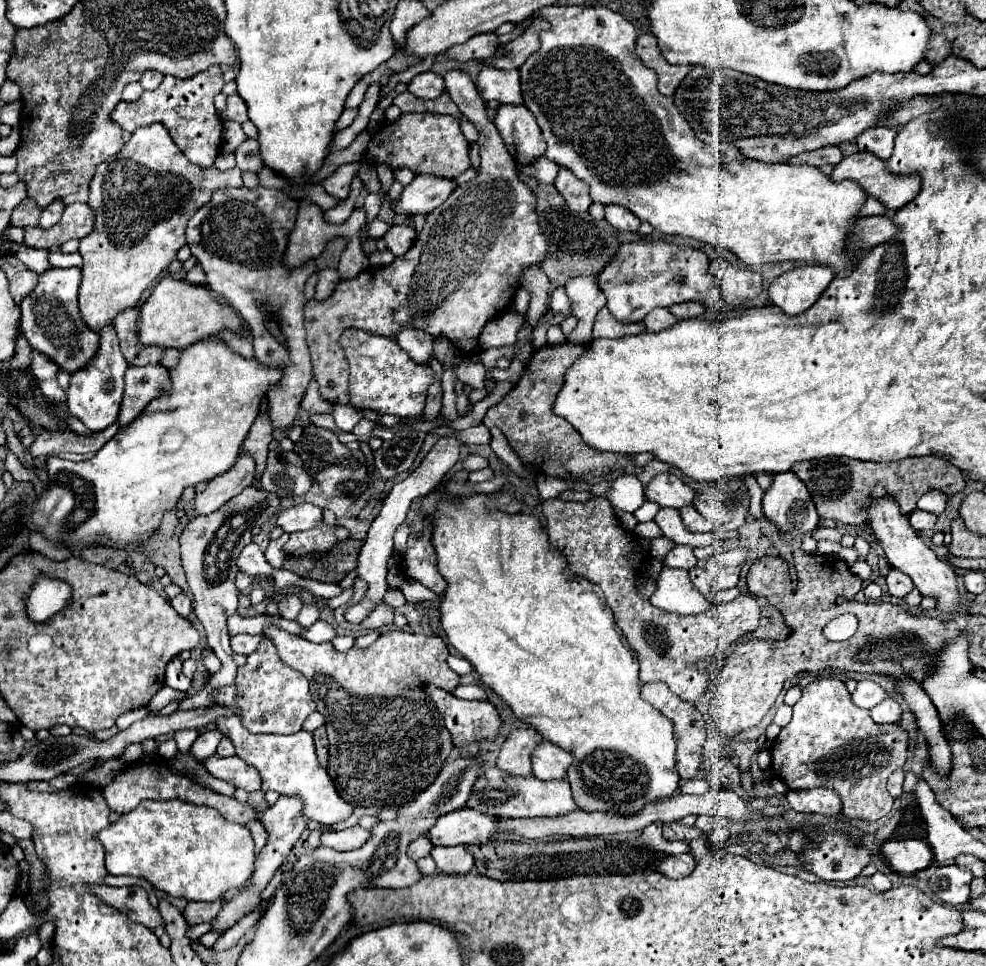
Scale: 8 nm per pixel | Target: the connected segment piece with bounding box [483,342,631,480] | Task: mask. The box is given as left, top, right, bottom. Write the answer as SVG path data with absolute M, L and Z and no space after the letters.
M563 342L557 346L543 346L533 352L531 360L525 366L521 380L513 390L495 406L491 406L483 418L485 426L497 426L509 440L509 446L517 452L523 462L533 464L541 474L563 478L563 480L581 480L585 476L601 476L605 468L625 468L631 462L625 456L593 450L583 442L583 438L567 424L567 420L553 414L553 398L563 386L563 374L569 364L585 352L585 346Z

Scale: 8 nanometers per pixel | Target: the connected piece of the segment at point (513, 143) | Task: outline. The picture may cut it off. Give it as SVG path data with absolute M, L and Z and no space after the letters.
M523 104L499 106L493 124L497 126L509 154L517 164L531 164L541 154L545 154L545 140L541 130L533 114L529 114Z

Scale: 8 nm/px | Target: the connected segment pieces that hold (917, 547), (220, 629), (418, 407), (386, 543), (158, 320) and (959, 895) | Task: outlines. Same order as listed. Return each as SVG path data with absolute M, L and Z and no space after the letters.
M891 494L889 496L881 496L881 498L871 498L869 510L867 510L867 526L871 526L875 538L883 546L885 556L887 556L887 560L889 560L889 564L893 568L897 568L903 574L907 574L923 596L935 596L937 598L937 608L941 612L947 614L947 612L955 610L955 606L959 604L955 572L941 558L937 558L937 554L911 528L909 516L901 514L901 510L897 506L897 500L891 498Z
M249 486L241 494L231 498L227 504L223 504L219 510L215 510L213 514L191 518L179 536L183 570L187 574L187 582L193 592L193 612L199 618L199 622L205 626L207 644L213 648L217 658L223 662L221 670L211 676L209 686L205 690L201 690L199 694L179 702L179 710L193 710L197 706L211 704L209 692L219 690L235 680L237 664L231 658L233 650L229 646L229 632L227 632L225 622L237 610L237 596L239 596L239 590L235 588L235 576L239 572L237 558L239 558L241 550L251 542L251 528L253 528L257 516L275 516L277 508L279 508L277 494Z
M343 330L339 344L349 360L349 404L353 408L393 414L397 418L421 416L425 394L435 382L435 372L427 364L413 362L395 340L365 330Z
M455 434L441 436L439 442L433 446L433 450L423 458L423 462L407 478L403 478L401 482L397 482L391 488L391 492L387 494L387 498L383 502L383 508L381 508L379 516L373 520L373 524L371 524L371 528L367 532L367 540L365 540L361 552L359 552L359 558L357 558L355 574L357 574L357 578L361 578L361 580L365 580L369 584L369 590L367 590L365 600L361 604L347 608L345 614L353 618L351 622L361 622L375 608L375 604L381 602L381 598L383 598L383 594L387 590L387 580L385 580L387 578L387 568L385 568L385 564L387 564L389 556L393 554L393 534L395 534L397 526L405 520L411 502L415 498L419 498L419 496L429 494L435 486L439 486L439 482L443 482L445 474L453 468L453 464L459 458L459 446L461 446L461 442L455 438Z
M163 278L141 306L139 340L143 344L185 350L195 342L219 336L223 330L237 330L237 326L241 326L239 314L231 306L217 302L207 286L193 286L185 280Z
M947 864L935 870L935 874L929 878L929 888L943 904L961 906L969 898L969 882L969 870L961 870L955 864Z

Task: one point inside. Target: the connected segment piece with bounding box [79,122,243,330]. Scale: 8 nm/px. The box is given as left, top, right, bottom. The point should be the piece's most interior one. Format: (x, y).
(143, 197)

